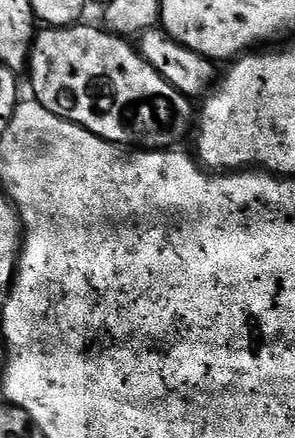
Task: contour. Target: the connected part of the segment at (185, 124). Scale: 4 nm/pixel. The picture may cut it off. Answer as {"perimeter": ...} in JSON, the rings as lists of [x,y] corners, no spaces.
{"perimeter":[[[77,24],[75,26],[54,26],[44,28],[37,33],[32,39],[32,54],[28,57],[26,74],[32,77],[32,94],[31,97],[35,101],[42,104],[42,108],[46,108],[50,112],[54,112],[54,116],[58,116],[67,122],[78,124],[82,128],[86,128],[94,136],[98,136],[107,142],[115,142],[124,148],[147,148],[149,151],[162,150],[165,148],[175,147],[175,142],[180,142],[188,133],[191,135],[194,130],[194,110],[192,114],[193,99],[187,98],[182,92],[178,92],[178,88],[174,88],[162,76],[158,76],[158,72],[154,72],[154,68],[150,68],[150,64],[146,64],[146,60],[140,54],[139,49],[131,41],[119,37],[107,29],[96,26],[84,26],[85,24]]]}

